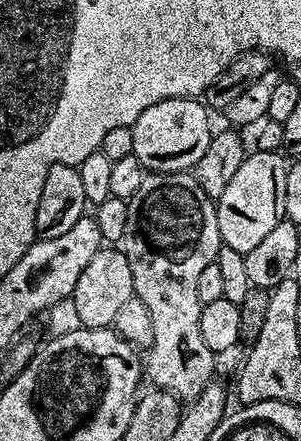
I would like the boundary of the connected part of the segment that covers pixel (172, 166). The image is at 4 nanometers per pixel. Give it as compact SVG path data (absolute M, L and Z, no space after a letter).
M180 97L161 100L146 110L131 125L133 154L148 172L182 172L193 169L213 136L209 109L199 99Z

